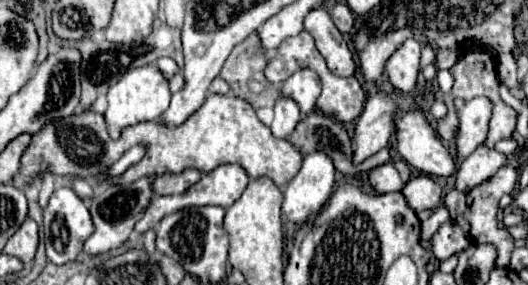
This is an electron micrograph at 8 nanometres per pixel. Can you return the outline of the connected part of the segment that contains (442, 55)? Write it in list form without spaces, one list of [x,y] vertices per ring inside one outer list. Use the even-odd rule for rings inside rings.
[[[438,50],[438,54],[436,54],[436,66],[448,70],[450,66],[454,66],[456,58],[458,58],[458,50]]]

